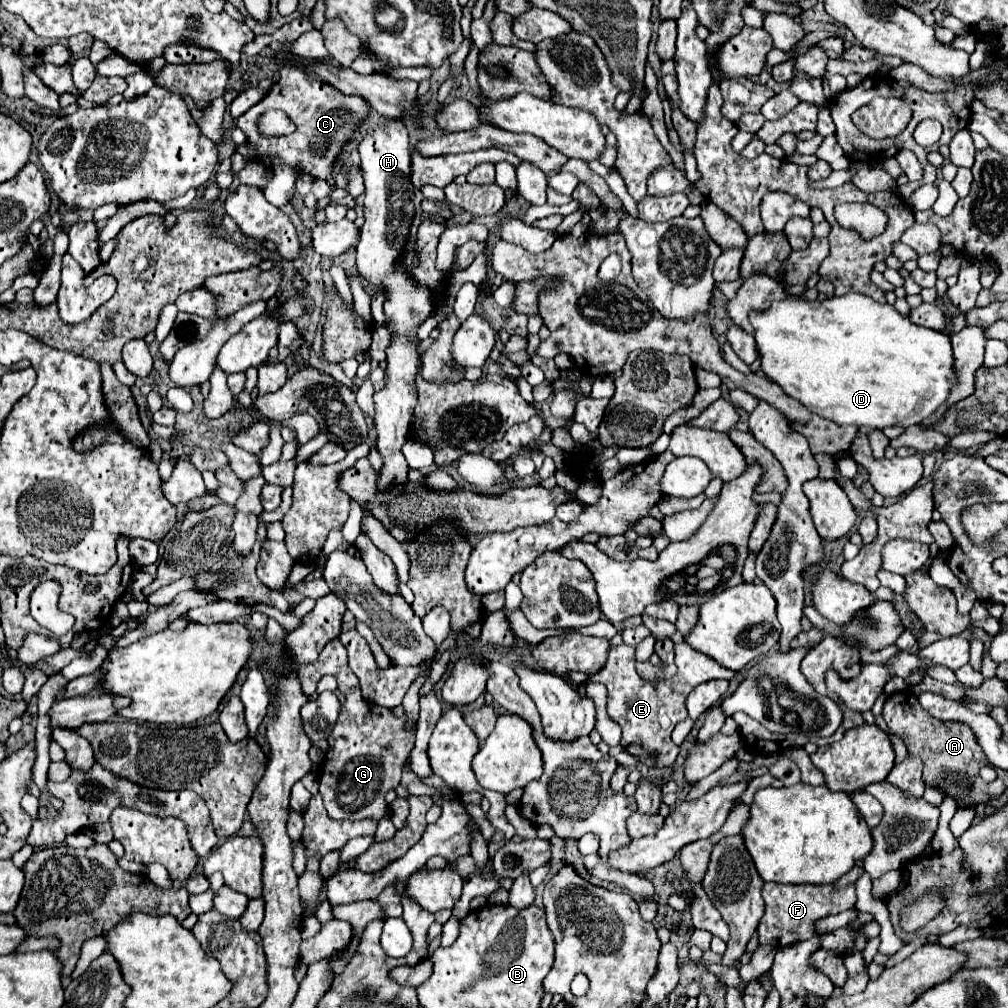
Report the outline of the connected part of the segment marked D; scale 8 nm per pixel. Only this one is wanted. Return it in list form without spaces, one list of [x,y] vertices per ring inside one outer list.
[[[803,293],[791,295],[775,301],[765,311],[751,311],[749,321],[755,327],[753,337],[761,357],[761,371],[811,413],[837,425],[867,425],[875,429],[917,425],[949,395],[949,385],[953,383],[949,337],[911,323],[893,305],[881,305],[863,293],[845,293],[823,301],[805,301]]]

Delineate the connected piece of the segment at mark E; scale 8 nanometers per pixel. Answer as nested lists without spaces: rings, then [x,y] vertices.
[[[625,643],[611,647],[605,667],[591,675],[591,681],[603,683],[607,687],[607,713],[623,729],[621,747],[647,767],[671,767],[675,763],[679,747],[671,741],[671,731],[679,721],[687,719],[685,697],[689,691],[705,681],[731,679],[735,675],[735,671],[721,669],[721,665],[717,665],[711,657],[695,653],[695,649],[689,649],[685,643],[675,643],[673,651],[677,673],[671,679],[645,681],[639,677],[635,671],[635,651]]]

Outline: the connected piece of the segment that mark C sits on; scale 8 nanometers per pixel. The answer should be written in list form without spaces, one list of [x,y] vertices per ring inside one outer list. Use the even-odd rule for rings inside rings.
[[[289,65],[281,69],[281,79],[271,87],[267,97],[253,105],[249,111],[245,111],[235,125],[249,135],[249,143],[257,147],[257,151],[263,155],[263,163],[269,165],[271,155],[279,155],[283,163],[289,163],[297,167],[303,173],[313,175],[315,179],[325,179],[331,175],[333,161],[337,159],[343,143],[349,141],[353,135],[353,129],[361,119],[367,115],[367,105],[361,101],[361,97],[345,97],[341,91],[331,87],[325,81],[319,81],[317,77]],[[267,109],[281,109],[287,113],[287,117],[297,125],[297,131],[293,135],[279,135],[279,137],[265,137],[259,133],[259,117]]]

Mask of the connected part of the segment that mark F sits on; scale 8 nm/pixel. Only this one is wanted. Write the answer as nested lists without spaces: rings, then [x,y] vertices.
[[[765,883],[763,887],[763,897],[767,905],[767,913],[761,919],[761,939],[759,943],[763,945],[773,945],[773,947],[787,947],[793,941],[803,941],[815,935],[815,925],[821,917],[827,915],[837,915],[841,911],[853,909],[857,895],[855,895],[855,885],[847,887],[835,887],[833,883],[829,885],[775,885],[775,883]]]

